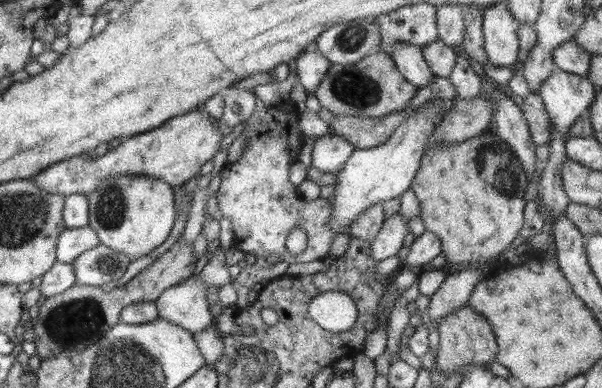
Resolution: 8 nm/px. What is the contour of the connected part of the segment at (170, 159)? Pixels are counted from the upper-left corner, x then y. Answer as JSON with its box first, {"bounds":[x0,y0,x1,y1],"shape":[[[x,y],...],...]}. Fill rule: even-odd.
{"bounds":[28,108,224,196],"shape":[[[195,108],[185,114],[171,117],[149,132],[123,138],[116,148],[109,148],[103,156],[89,159],[90,155],[93,155],[93,150],[90,150],[81,156],[56,162],[28,181],[33,182],[45,194],[59,194],[59,196],[73,194],[87,196],[93,190],[97,190],[97,186],[105,177],[113,175],[130,177],[149,175],[160,178],[161,182],[165,182],[169,187],[181,187],[193,176],[198,177],[201,166],[219,152],[219,144],[224,136],[213,123],[205,109]]]}

